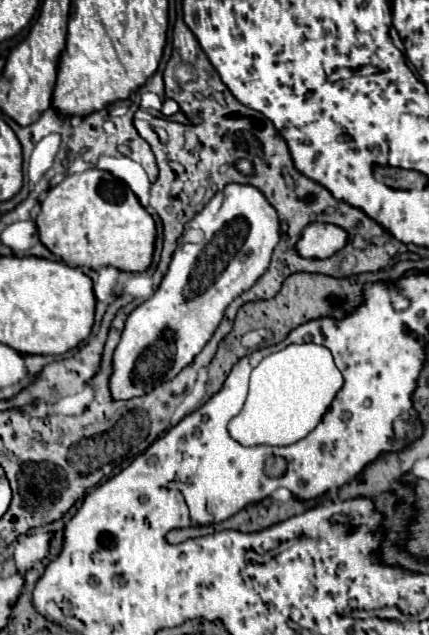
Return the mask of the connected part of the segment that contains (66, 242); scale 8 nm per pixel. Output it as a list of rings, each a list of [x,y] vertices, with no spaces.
[[[90,168],[82,174],[68,174],[46,192],[34,222],[40,242],[70,266],[94,270],[114,266],[124,272],[142,272],[152,262],[154,220],[134,198],[134,192],[110,172]]]

